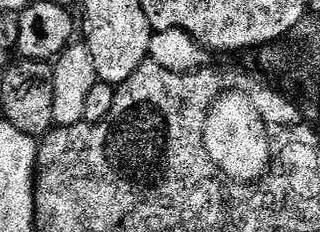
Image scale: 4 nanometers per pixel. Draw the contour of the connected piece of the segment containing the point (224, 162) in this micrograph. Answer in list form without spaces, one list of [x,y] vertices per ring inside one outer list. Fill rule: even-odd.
[[[233,88],[219,93],[210,103],[210,111],[204,124],[204,148],[218,165],[219,171],[236,182],[254,184],[261,174],[265,175],[272,165],[270,131],[262,111],[250,98],[249,93]]]

